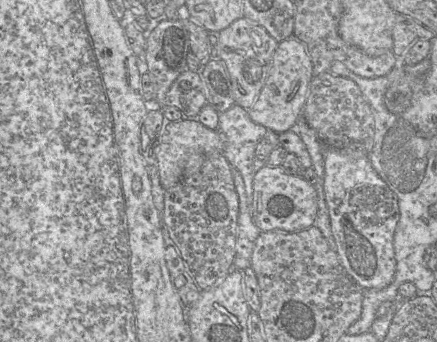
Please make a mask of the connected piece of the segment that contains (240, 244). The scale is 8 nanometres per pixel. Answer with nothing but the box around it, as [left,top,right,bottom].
[231,167,261,271]

